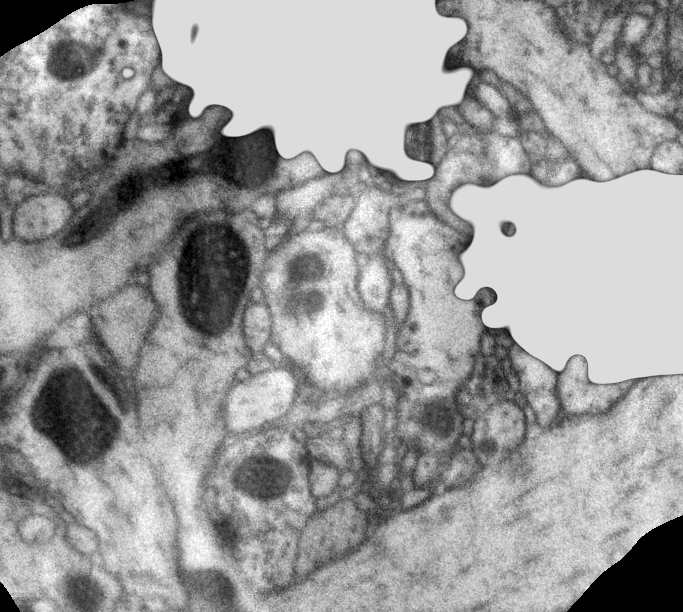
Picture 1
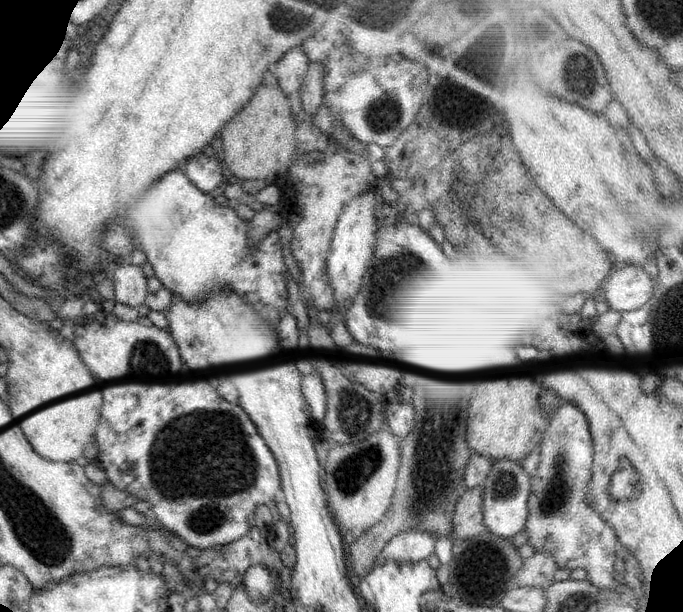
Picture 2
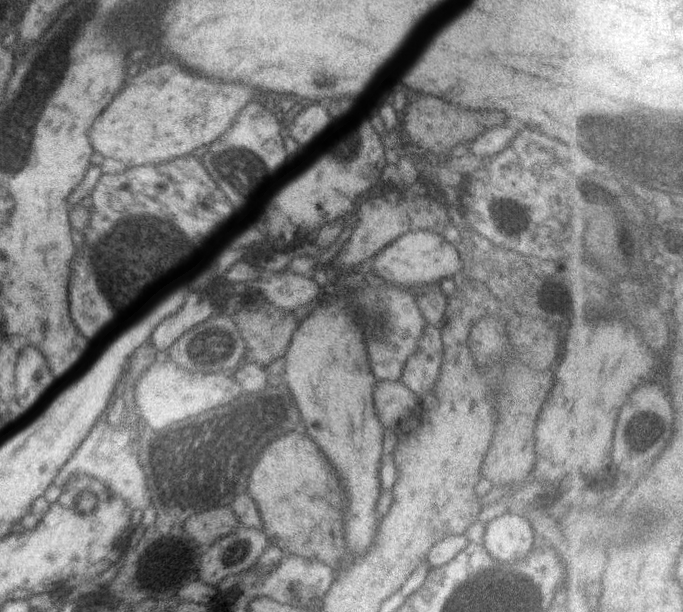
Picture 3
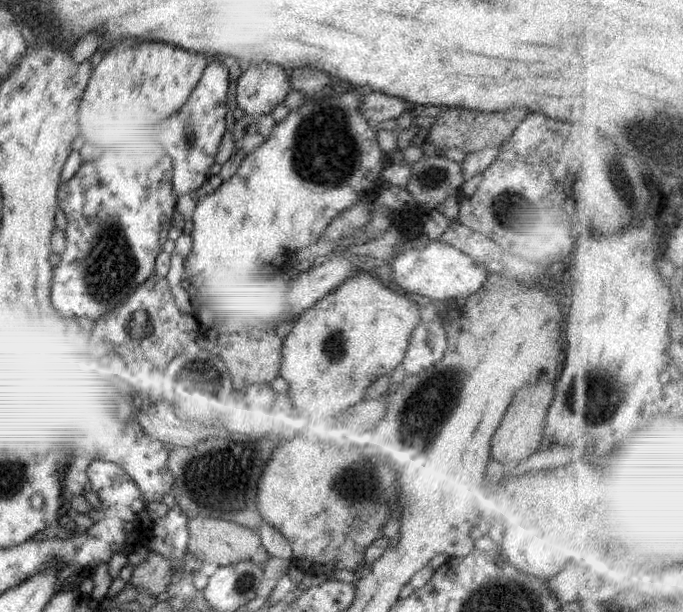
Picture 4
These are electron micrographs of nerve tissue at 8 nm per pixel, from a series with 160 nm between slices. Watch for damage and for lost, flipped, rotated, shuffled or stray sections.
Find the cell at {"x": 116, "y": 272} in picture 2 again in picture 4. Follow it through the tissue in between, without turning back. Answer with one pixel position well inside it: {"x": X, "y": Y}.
{"x": 258, "y": 91}

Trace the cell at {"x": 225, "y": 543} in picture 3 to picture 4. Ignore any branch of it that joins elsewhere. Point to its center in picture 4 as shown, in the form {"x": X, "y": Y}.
{"x": 232, "y": 585}

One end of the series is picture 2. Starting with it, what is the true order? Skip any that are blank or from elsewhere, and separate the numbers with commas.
2, 3, 4, 1

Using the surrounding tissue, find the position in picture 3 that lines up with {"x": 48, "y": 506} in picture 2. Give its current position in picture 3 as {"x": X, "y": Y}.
{"x": 35, "y": 146}

